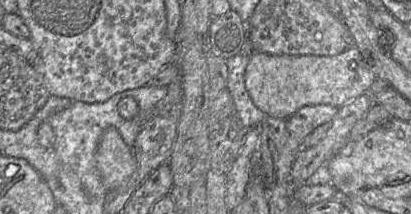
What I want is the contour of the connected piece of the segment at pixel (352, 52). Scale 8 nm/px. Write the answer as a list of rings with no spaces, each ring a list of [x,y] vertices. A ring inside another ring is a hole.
[[[354,45],[334,56],[273,55],[253,52],[245,70],[245,86],[253,103],[269,117],[287,120],[300,108],[308,105],[329,104],[341,107],[355,98],[369,93],[376,77],[373,66],[364,60]]]

